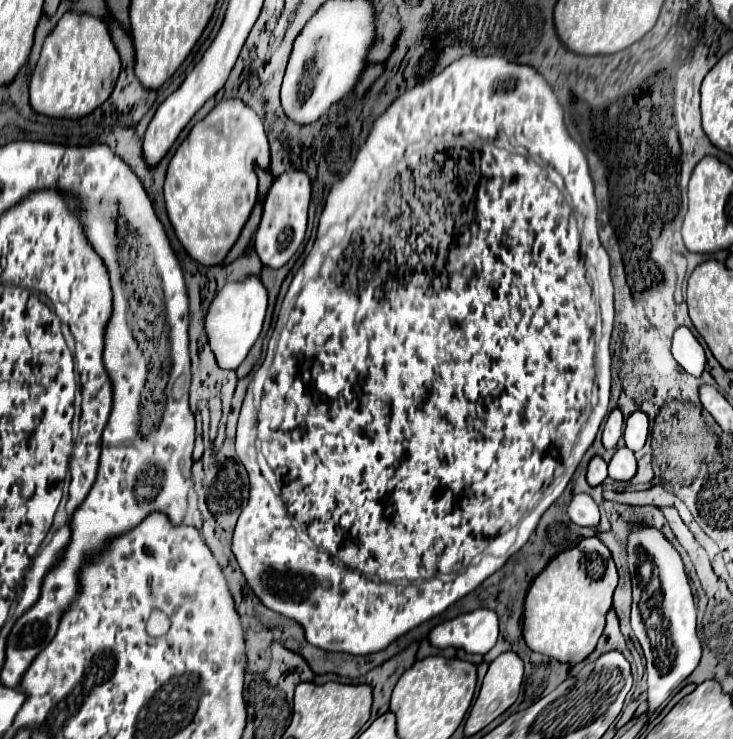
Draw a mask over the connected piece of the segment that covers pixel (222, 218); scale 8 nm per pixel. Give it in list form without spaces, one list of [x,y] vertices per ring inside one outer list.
[[[238,98],[222,100],[204,120],[200,120],[190,130],[188,138],[178,146],[176,154],[172,156],[164,182],[166,212],[180,244],[198,264],[202,266],[220,264],[234,246],[234,242],[238,240],[240,230],[252,212],[252,206],[256,204],[256,190],[258,190],[258,178],[254,172],[256,164],[258,166],[270,164],[268,138],[262,120],[256,116],[252,108],[248,108]]]

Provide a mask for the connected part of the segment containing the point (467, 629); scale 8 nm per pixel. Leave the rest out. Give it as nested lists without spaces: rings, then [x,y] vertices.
[[[476,608],[432,628],[428,634],[436,648],[464,648],[470,654],[486,654],[498,638],[498,616],[488,608]]]

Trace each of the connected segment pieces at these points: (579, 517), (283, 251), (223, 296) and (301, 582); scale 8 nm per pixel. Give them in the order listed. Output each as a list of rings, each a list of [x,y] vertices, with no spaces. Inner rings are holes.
[[[576,494],[568,504],[568,516],[578,526],[598,526],[600,512],[588,494]]]
[[[302,170],[284,172],[274,178],[268,196],[264,200],[264,214],[262,222],[254,236],[256,254],[260,256],[262,264],[268,268],[282,268],[298,250],[304,240],[306,232],[306,218],[308,218],[308,204],[310,204],[310,178]]]
[[[250,276],[244,282],[230,282],[218,292],[218,296],[214,296],[204,316],[204,330],[220,368],[236,370],[244,362],[248,350],[252,348],[262,330],[266,304],[268,304],[268,292],[260,282],[260,278],[256,276]]]
[[[474,54],[462,56],[462,58],[454,60],[450,66],[446,66],[440,74],[432,76],[430,80],[426,80],[426,82],[414,86],[412,90],[406,90],[402,96],[398,96],[388,106],[388,110],[372,124],[372,130],[370,130],[366,142],[360,146],[352,168],[346,172],[344,178],[340,178],[330,188],[326,206],[319,219],[317,237],[312,251],[294,275],[285,295],[268,343],[266,356],[260,368],[255,372],[242,403],[235,437],[238,461],[246,466],[248,476],[250,476],[250,498],[238,516],[238,524],[234,528],[234,538],[232,538],[232,552],[238,560],[238,566],[246,578],[248,586],[254,590],[254,594],[260,598],[260,602],[266,608],[298,622],[304,628],[304,636],[312,646],[328,650],[328,652],[348,652],[348,654],[358,654],[358,656],[384,650],[398,636],[402,636],[408,630],[416,628],[418,624],[430,620],[432,616],[442,614],[450,604],[454,604],[456,600],[470,594],[490,574],[494,574],[498,568],[502,568],[502,564],[526,544],[526,540],[538,526],[538,520],[546,512],[546,508],[564,492],[566,484],[570,482],[574,470],[580,464],[580,458],[584,456],[588,446],[594,442],[600,424],[604,422],[604,418],[609,413],[610,334],[612,334],[612,322],[615,317],[614,286],[610,275],[611,263],[608,262],[608,252],[599,239],[597,211],[594,184],[592,184],[592,178],[588,172],[586,156],[580,150],[580,146],[568,136],[564,120],[562,120],[562,108],[560,108],[552,88],[534,68],[512,64],[502,56],[474,56]],[[454,136],[460,142],[468,142],[466,160],[474,160],[474,168],[478,168],[478,158],[482,156],[482,148],[486,148],[486,144],[506,150],[506,152],[510,152],[510,156],[506,156],[506,160],[502,160],[502,164],[498,164],[498,172],[494,172],[494,176],[484,176],[484,172],[470,172],[470,168],[458,168],[458,164],[442,164],[442,156],[438,156],[438,148],[442,148],[442,144],[446,144],[446,140],[450,140]]]

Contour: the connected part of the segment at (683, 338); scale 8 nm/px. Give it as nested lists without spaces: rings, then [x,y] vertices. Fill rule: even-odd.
[[[678,326],[672,336],[672,356],[688,374],[698,378],[704,372],[704,348],[686,326]]]

